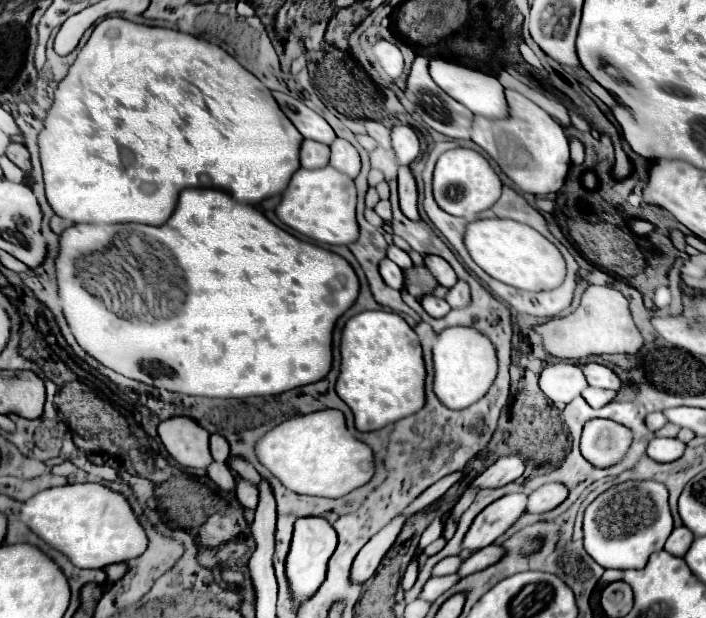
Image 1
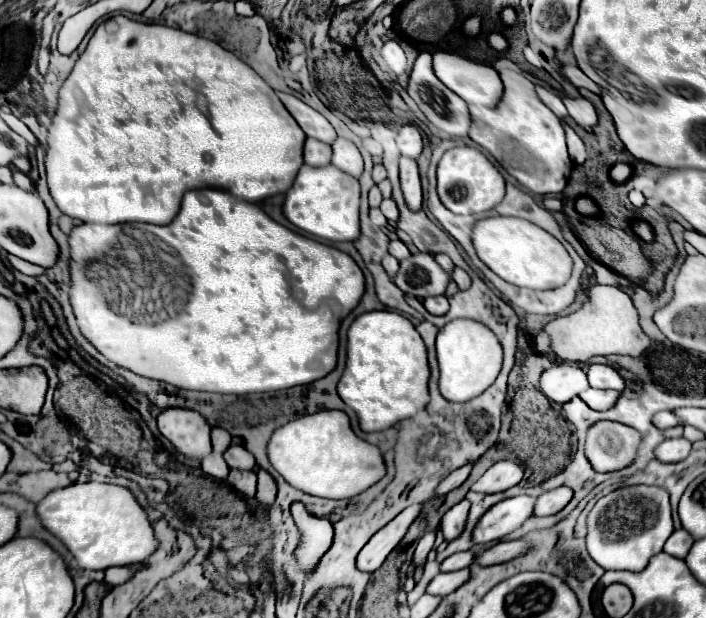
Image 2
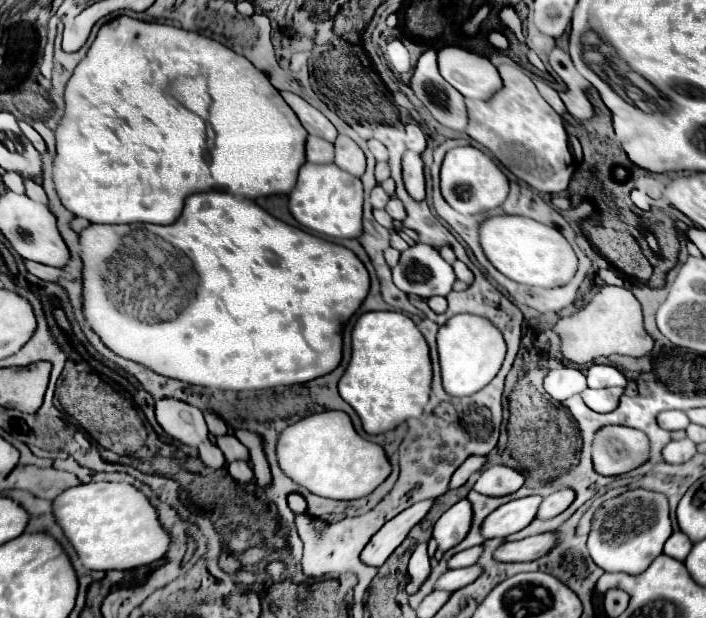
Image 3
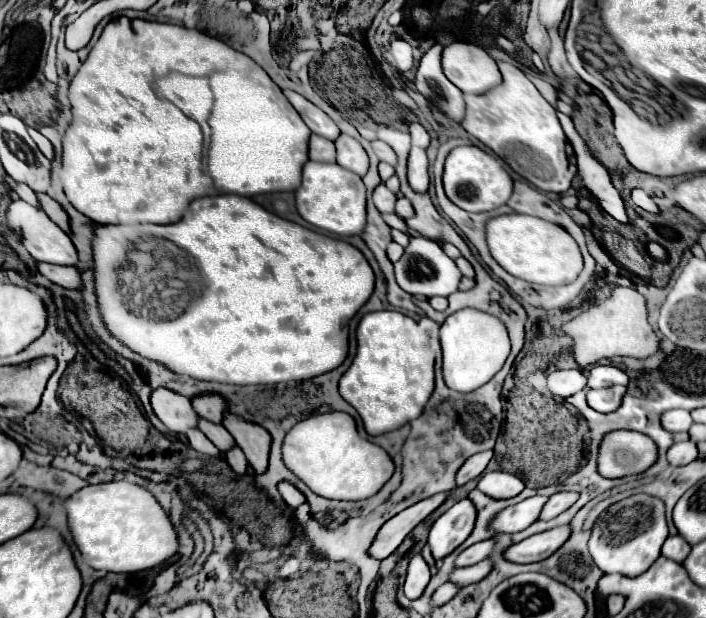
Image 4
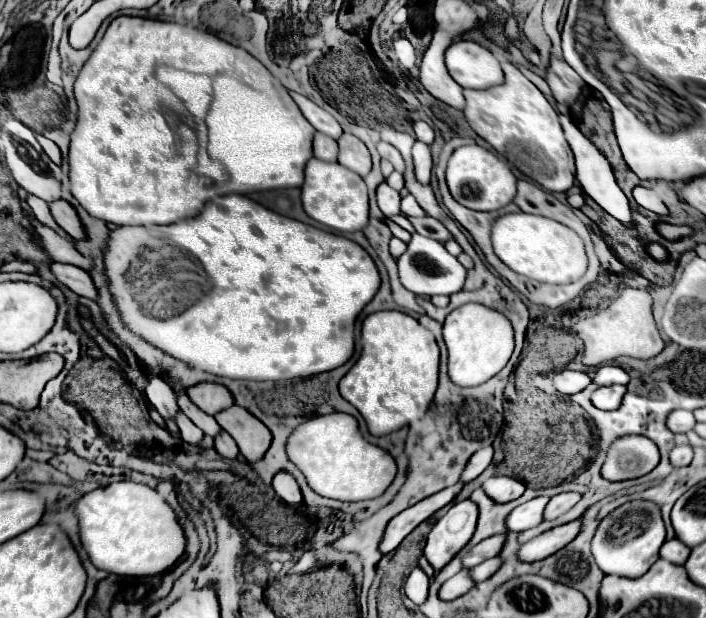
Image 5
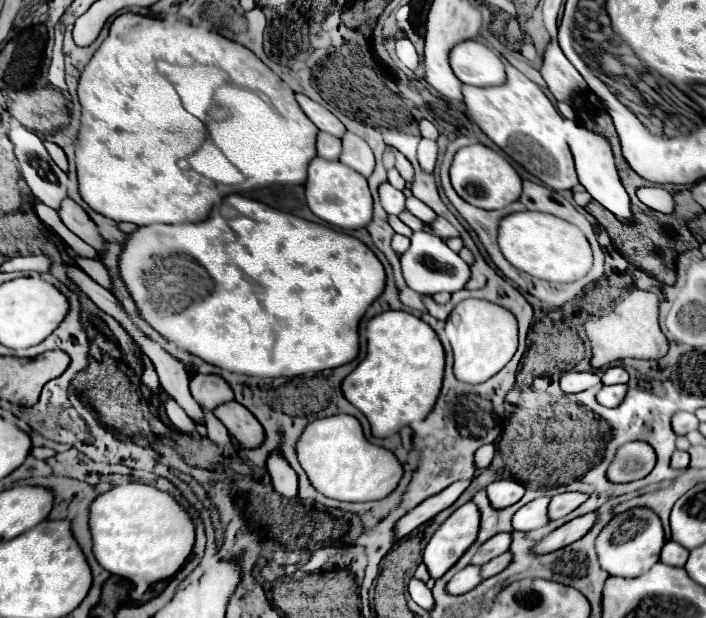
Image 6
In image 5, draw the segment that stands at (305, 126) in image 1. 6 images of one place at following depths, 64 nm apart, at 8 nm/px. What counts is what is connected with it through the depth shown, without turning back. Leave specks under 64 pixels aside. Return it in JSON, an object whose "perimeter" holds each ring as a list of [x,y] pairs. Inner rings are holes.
{"perimeter":[[[290,92],[290,96],[292,96],[292,100],[296,102],[296,106],[300,108],[300,112],[304,114],[304,118],[318,130],[318,132],[322,132],[322,134],[326,134],[326,136],[330,136],[330,138],[340,138],[340,134],[342,134],[342,128],[340,128],[340,124],[326,112],[326,110],[322,110],[320,106],[316,106],[310,98],[306,98],[306,96],[302,96],[302,94],[298,94],[298,92]]]}

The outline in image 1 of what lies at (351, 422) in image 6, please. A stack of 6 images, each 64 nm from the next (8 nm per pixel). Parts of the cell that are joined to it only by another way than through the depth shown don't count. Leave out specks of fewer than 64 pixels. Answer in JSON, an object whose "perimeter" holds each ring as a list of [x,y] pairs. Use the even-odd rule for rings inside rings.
{"perimeter":[[[320,410],[274,426],[256,442],[256,458],[296,494],[340,498],[366,484],[372,474],[372,450],[346,430],[340,410]]]}

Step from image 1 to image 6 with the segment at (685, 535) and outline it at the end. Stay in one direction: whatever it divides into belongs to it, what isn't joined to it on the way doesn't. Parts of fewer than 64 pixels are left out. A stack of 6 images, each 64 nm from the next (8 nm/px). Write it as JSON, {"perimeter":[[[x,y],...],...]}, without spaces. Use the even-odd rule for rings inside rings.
{"perimeter":[[[666,542],[660,552],[660,560],[670,566],[684,566],[688,560],[688,550],[676,542]]]}

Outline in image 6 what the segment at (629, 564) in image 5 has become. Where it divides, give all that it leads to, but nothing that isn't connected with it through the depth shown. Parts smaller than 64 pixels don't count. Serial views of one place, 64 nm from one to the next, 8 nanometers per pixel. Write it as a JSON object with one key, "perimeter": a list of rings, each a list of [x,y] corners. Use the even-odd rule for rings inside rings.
{"perimeter":[[[636,506],[626,512],[616,514],[598,534],[596,538],[596,554],[600,566],[610,576],[622,576],[622,578],[636,578],[644,572],[648,572],[660,556],[660,548],[664,546],[664,528],[656,512],[652,512],[646,506]]]}

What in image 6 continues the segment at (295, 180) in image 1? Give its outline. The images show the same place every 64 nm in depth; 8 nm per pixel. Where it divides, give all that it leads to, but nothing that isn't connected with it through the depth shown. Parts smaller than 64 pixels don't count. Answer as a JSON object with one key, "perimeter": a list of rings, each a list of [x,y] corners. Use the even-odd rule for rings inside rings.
{"perimeter":[[[314,158],[308,166],[306,188],[306,204],[308,208],[324,222],[342,228],[342,230],[358,230],[364,228],[372,220],[372,196],[366,184],[366,178],[356,170],[344,166],[342,162],[330,162],[324,158]]]}

